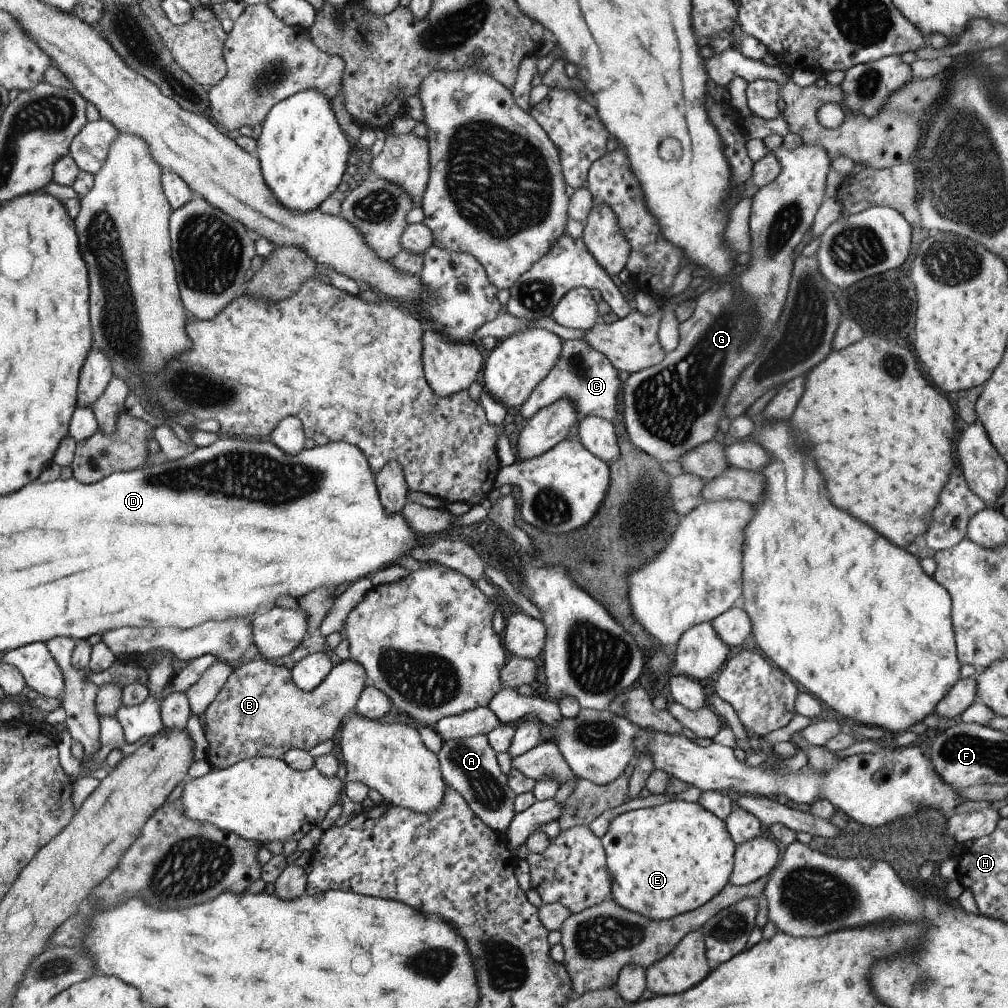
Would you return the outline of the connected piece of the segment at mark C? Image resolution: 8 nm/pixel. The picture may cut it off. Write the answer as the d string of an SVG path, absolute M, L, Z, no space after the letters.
M584 339L563 340L560 360L549 375L531 392L530 398L523 402L518 417L519 424L530 420L538 409L544 408L560 399L572 399L577 404L579 417L568 437L576 436L577 426L585 416L601 416L603 419L616 420L616 402L620 394L618 370L605 354L595 349Z

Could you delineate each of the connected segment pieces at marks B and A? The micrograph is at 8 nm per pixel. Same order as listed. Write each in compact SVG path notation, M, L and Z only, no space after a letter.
M265 659L247 661L228 677L218 696L204 711L203 733L208 740L208 750L212 755L207 758L207 762L212 769L225 769L250 757L282 759L293 749L309 751L321 742L336 736L336 730L344 720L344 714L357 706L362 689L368 684L365 668L359 662L352 660L337 661L328 678L313 691L308 692L297 687L288 665L284 664L281 667Z
M486 735L444 741L437 752L439 770L447 786L464 797L468 806L484 824L504 836L516 814L513 805L516 794L510 788L509 778L502 773L496 755L497 752L490 746Z

